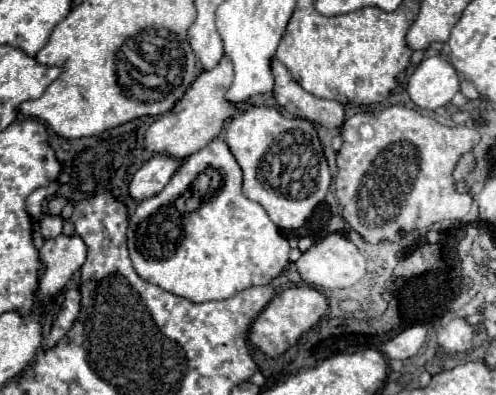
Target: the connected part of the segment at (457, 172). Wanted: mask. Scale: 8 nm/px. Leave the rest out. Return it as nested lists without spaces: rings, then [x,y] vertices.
[[[468,152],[468,154],[464,154],[462,158],[460,158],[460,162],[456,164],[456,168],[454,168],[454,182],[456,182],[456,190],[460,190],[460,192],[464,192],[466,190],[466,186],[462,184],[462,176],[466,176],[470,170],[472,170],[472,166],[474,166],[474,156],[472,156],[472,152]]]

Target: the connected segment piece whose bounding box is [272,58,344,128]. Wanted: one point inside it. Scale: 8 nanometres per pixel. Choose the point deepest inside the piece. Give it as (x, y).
(292, 97)

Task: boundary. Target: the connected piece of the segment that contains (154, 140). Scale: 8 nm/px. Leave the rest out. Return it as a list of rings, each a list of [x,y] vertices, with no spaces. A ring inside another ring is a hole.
[[[222,58],[220,64],[208,72],[202,72],[194,84],[186,90],[178,104],[162,114],[146,132],[144,132],[144,150],[154,154],[166,154],[170,158],[188,158],[194,152],[200,152],[212,138],[216,138],[224,126],[224,120],[236,114],[236,106],[224,98],[226,90],[232,84],[232,64],[228,58]]]

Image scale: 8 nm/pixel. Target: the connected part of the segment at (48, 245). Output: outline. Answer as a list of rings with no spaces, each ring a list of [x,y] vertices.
[[[60,234],[54,240],[48,238],[40,248],[40,260],[46,264],[46,270],[40,278],[38,296],[46,302],[68,284],[76,270],[80,270],[86,260],[86,244],[78,236],[68,238]]]

